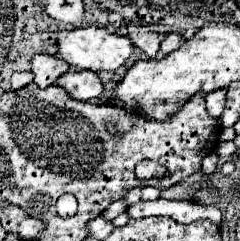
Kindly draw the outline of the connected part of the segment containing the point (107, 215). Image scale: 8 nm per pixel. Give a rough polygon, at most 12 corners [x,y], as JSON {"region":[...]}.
{"region":[[123,200],[111,203],[101,217],[113,220],[126,212],[129,205]]}

